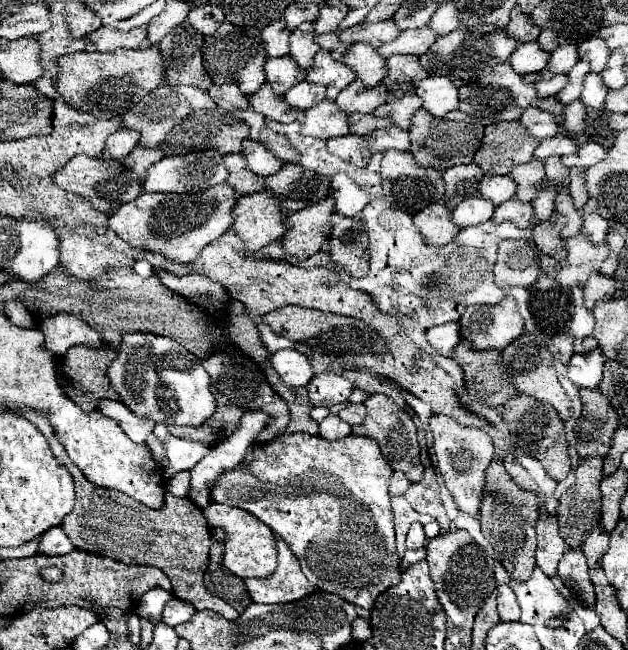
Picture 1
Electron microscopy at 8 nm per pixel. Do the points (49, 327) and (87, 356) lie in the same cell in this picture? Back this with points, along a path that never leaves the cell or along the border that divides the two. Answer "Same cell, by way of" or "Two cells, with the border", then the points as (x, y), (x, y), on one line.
Two cells, with the border (57, 358), (63, 357), (66, 354), (66, 351), (69, 350), (69, 348), (71, 348), (71, 346), (105, 346)

